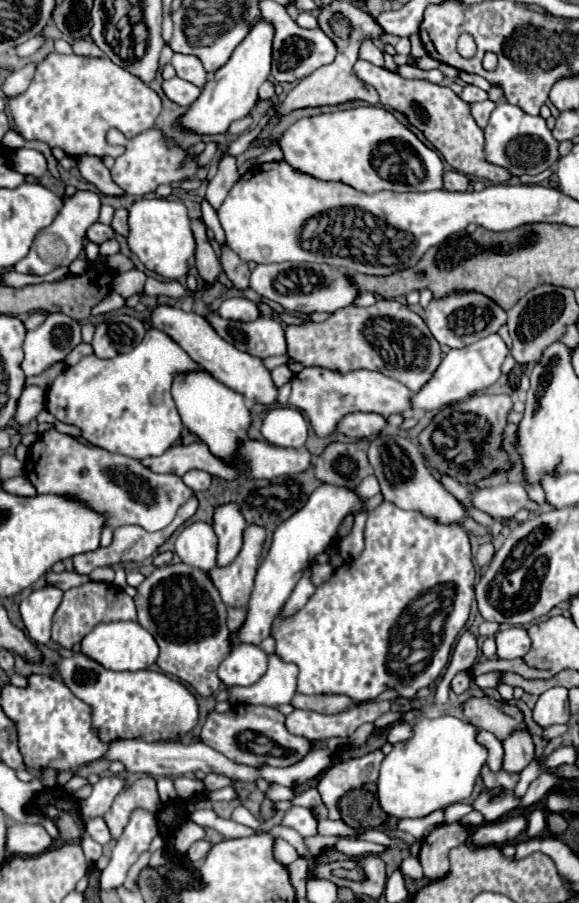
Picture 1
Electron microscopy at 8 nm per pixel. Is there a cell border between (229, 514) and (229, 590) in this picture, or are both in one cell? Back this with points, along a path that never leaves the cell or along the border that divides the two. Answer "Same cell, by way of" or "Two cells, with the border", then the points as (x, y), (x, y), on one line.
Two cells, with the border (217, 565), (227, 567), (228, 564), (231, 564), (236, 559), (238, 552), (242, 549), (243, 531), (246, 529), (247, 524)

